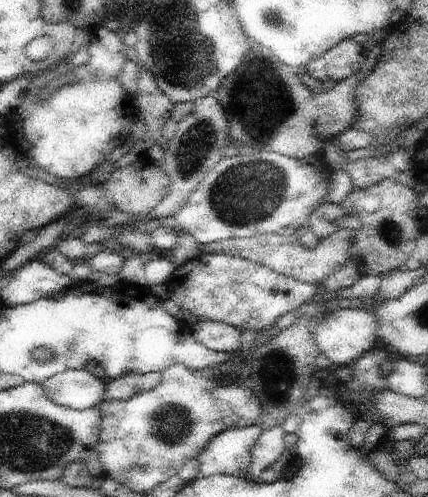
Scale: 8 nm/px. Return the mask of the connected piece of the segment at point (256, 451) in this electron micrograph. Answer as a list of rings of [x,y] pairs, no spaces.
[[[282,426],[272,427],[262,431],[258,442],[255,442],[252,449],[253,463],[249,468],[247,477],[252,481],[259,481],[259,476],[287,450],[287,432]]]

